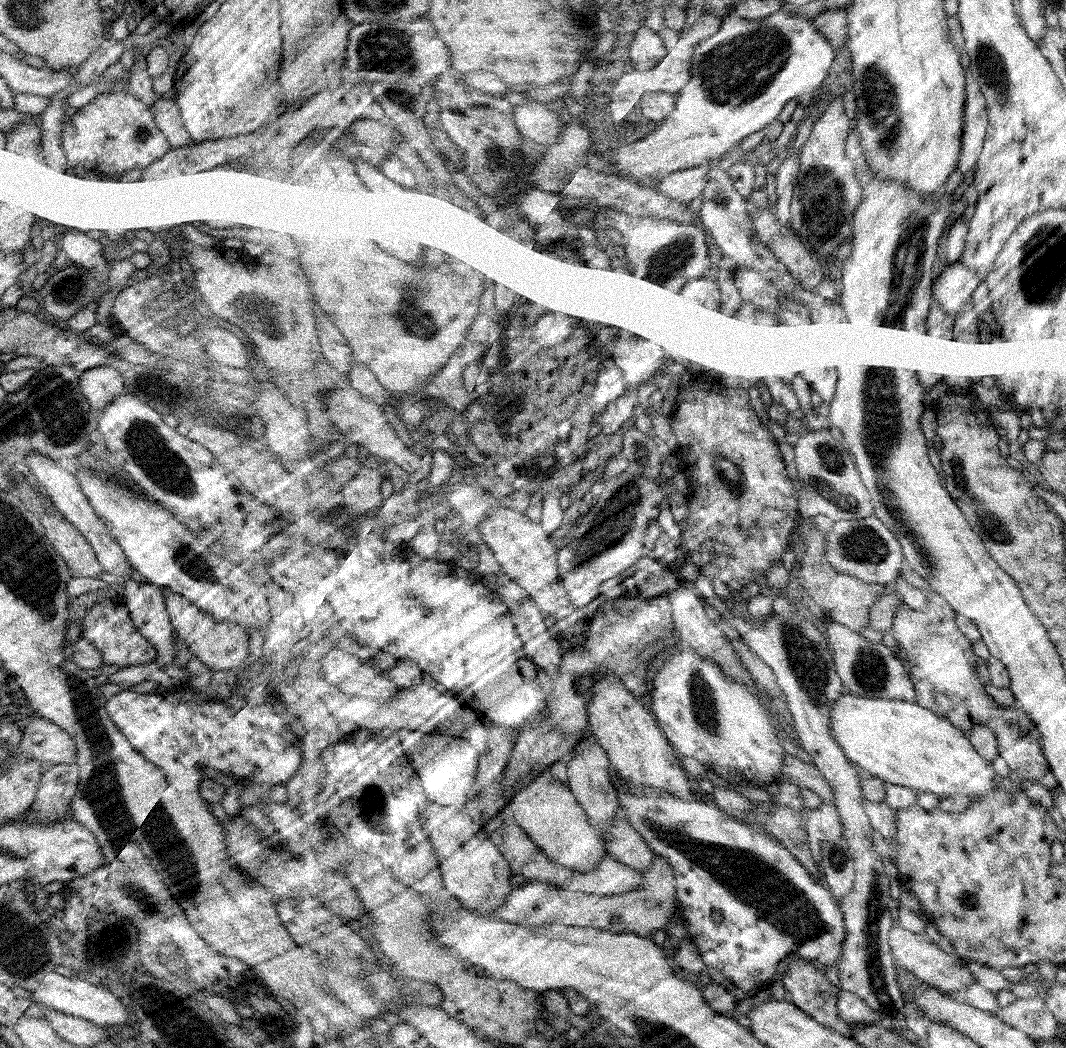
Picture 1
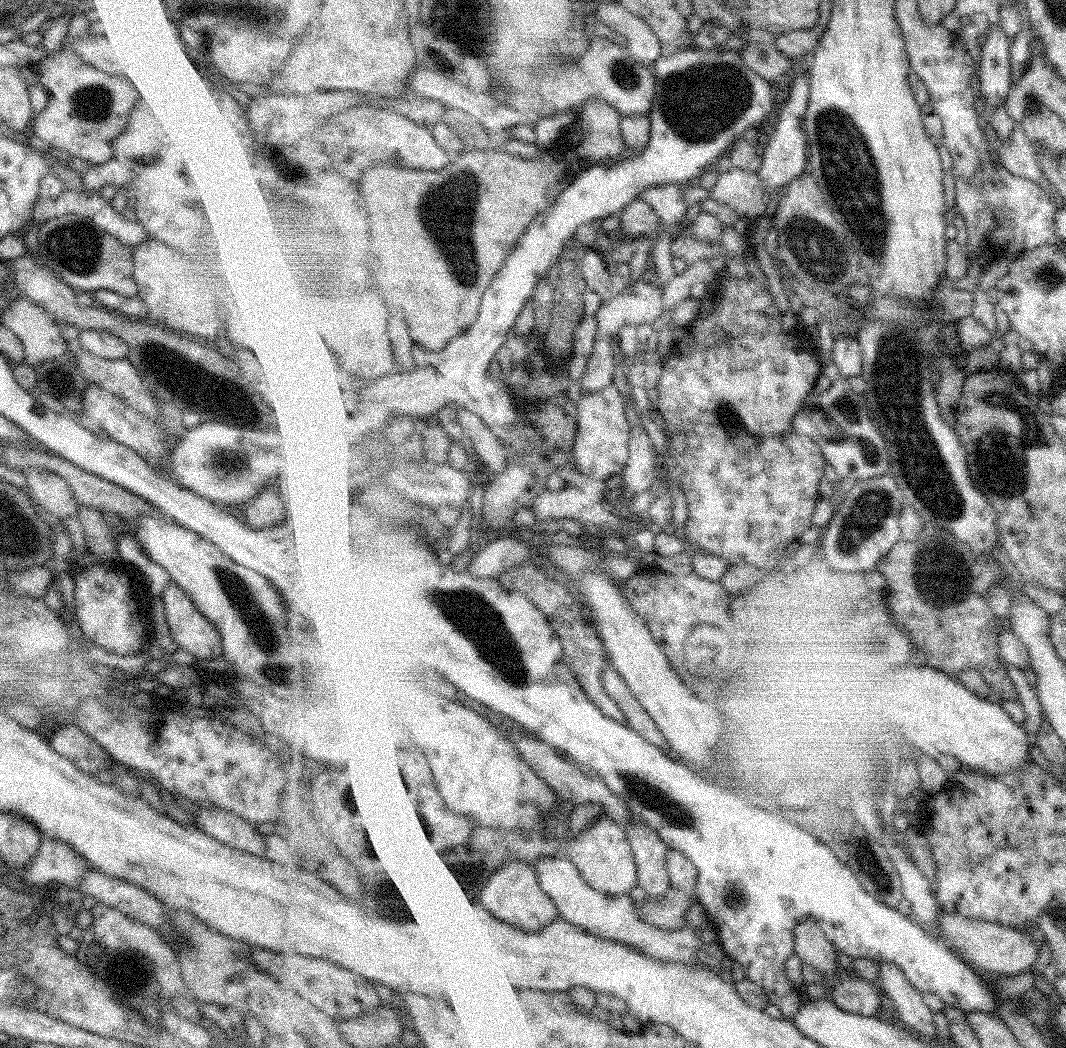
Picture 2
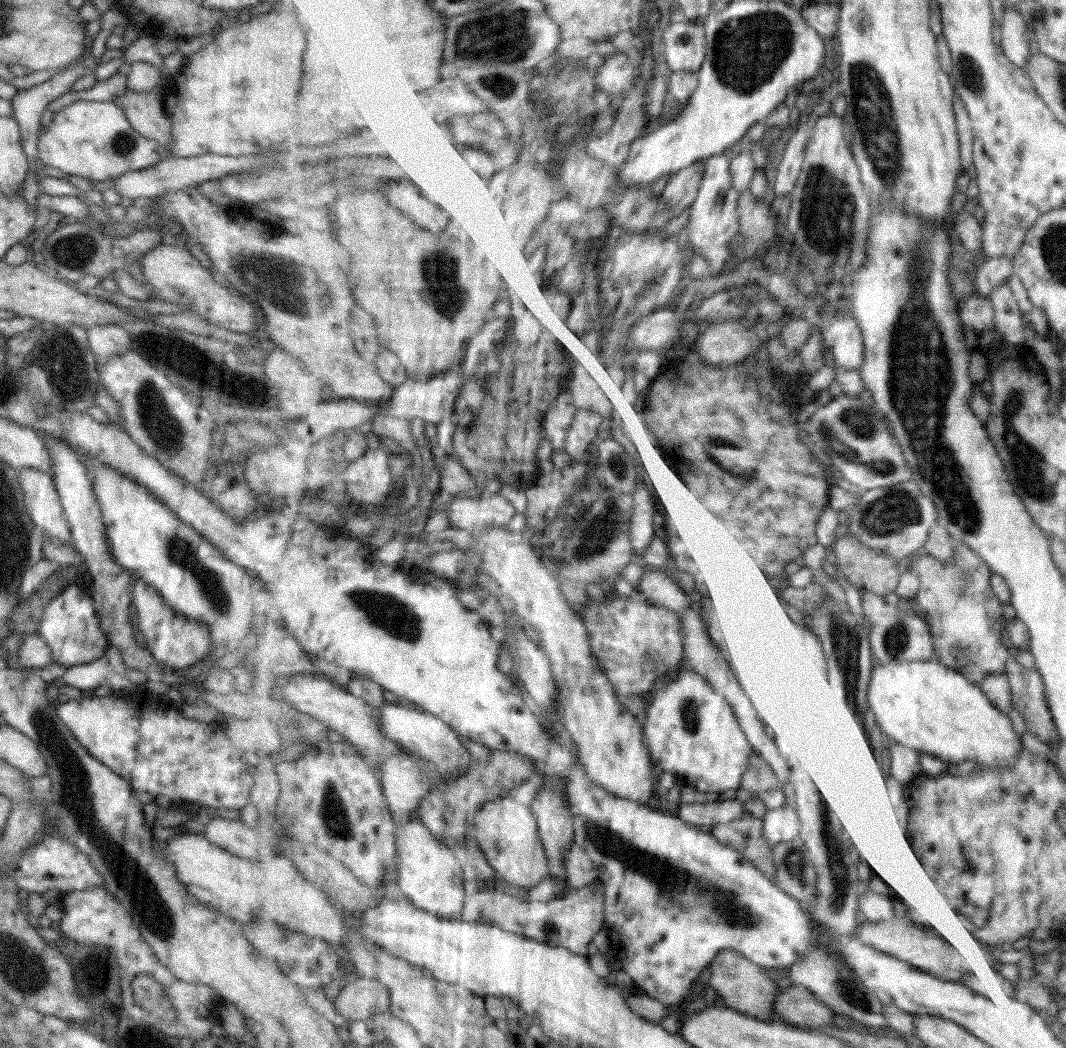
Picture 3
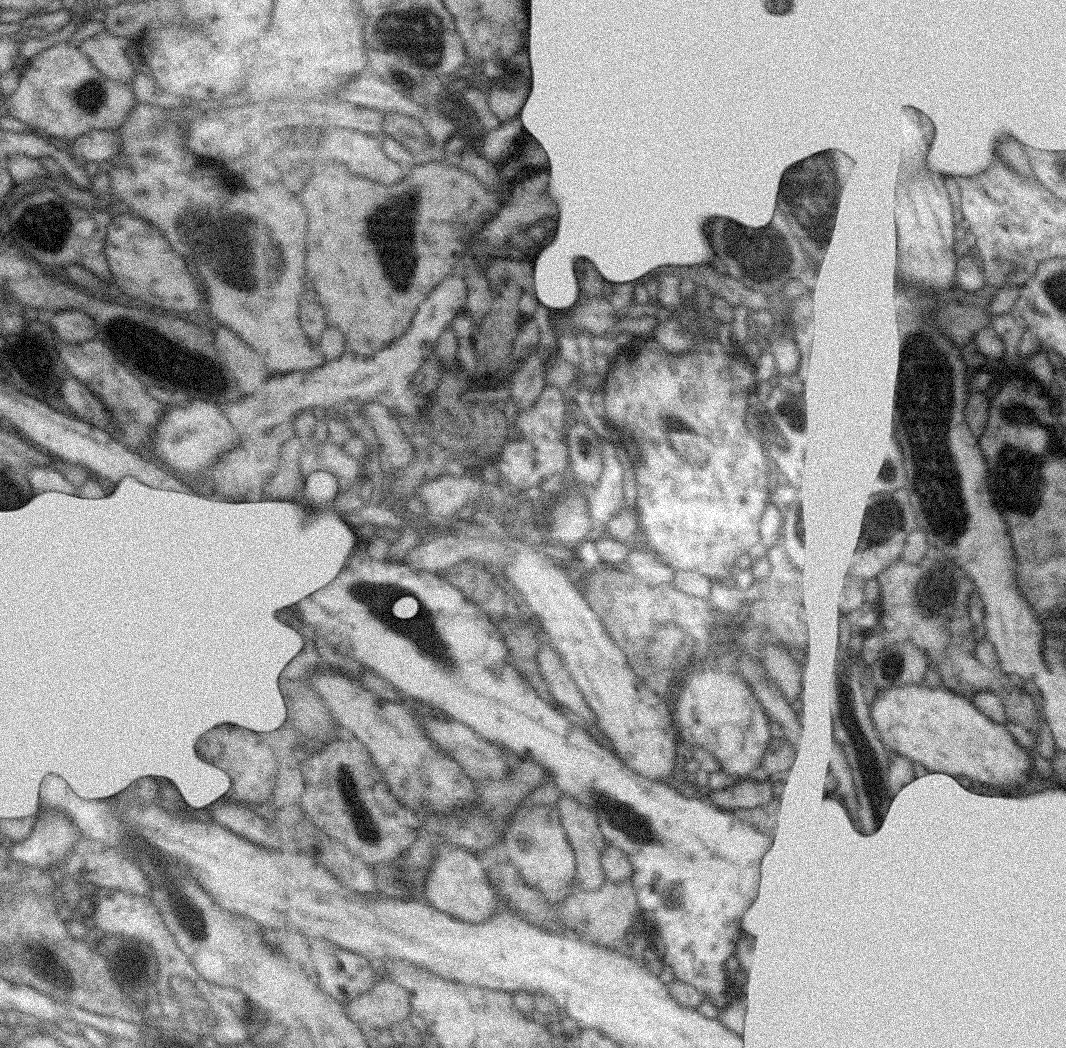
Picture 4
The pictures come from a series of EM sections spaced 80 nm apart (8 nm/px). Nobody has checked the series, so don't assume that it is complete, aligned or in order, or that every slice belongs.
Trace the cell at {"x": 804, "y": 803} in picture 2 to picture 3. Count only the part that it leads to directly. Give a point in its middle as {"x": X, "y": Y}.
{"x": 707, "y": 814}

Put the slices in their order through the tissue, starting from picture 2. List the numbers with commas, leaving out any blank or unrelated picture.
2, 4, 3, 1

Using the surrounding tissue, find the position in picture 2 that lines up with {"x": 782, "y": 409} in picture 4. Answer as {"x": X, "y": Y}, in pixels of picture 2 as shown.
{"x": 838, "y": 404}

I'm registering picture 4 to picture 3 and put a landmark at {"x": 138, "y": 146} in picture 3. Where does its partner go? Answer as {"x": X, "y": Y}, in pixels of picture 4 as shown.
{"x": 110, "y": 99}

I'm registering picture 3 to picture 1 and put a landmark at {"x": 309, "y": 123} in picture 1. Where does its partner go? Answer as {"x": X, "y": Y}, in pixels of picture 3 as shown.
{"x": 341, "y": 152}

